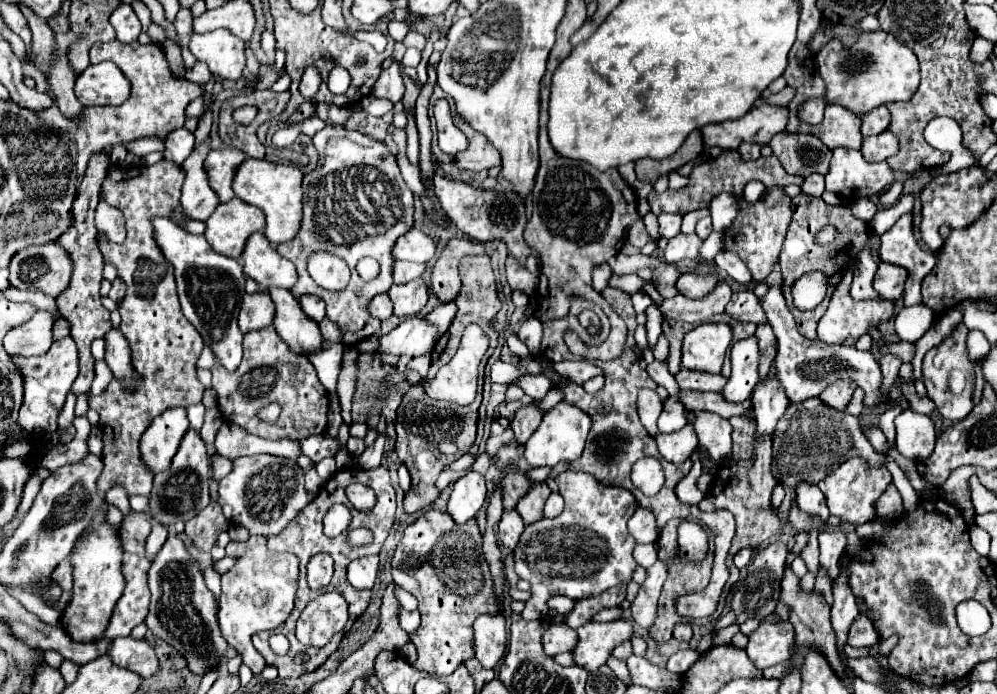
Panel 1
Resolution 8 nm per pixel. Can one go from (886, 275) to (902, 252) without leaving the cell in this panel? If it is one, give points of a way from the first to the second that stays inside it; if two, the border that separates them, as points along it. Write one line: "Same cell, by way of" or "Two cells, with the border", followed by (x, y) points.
Two cells, with the border (881, 262), (886, 262), (887, 264), (894, 264), (897, 266), (901, 265), (903, 268), (907, 269), (905, 291), (902, 299)

